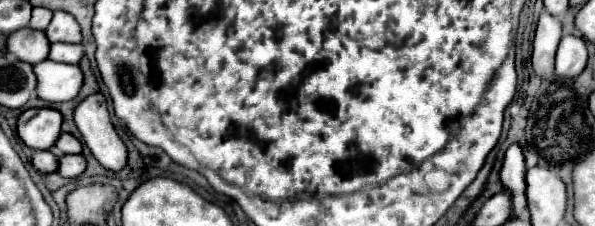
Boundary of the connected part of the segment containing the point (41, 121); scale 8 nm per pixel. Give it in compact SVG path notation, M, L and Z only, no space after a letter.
M34 108L22 114L32 114L26 122L20 122L18 118L18 136L22 142L34 150L48 150L54 146L62 132L62 114L52 108Z

